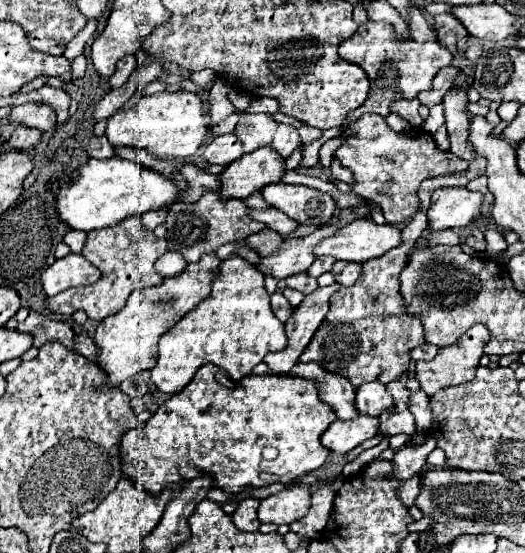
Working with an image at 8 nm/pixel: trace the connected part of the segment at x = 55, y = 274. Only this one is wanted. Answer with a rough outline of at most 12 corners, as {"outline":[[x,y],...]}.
{"outline":[[70,252],[42,274],[46,296],[94,284],[100,270]]}

